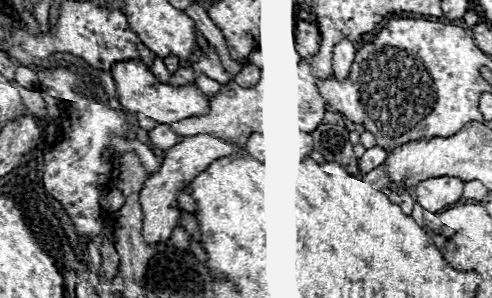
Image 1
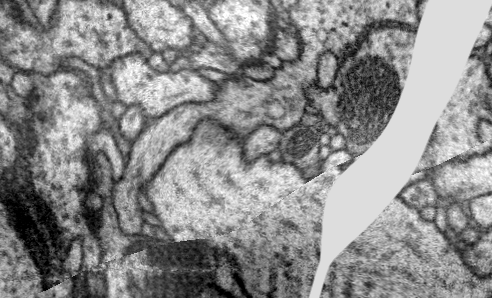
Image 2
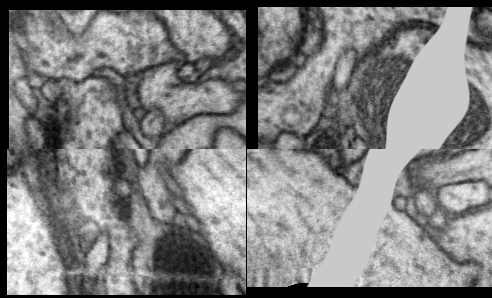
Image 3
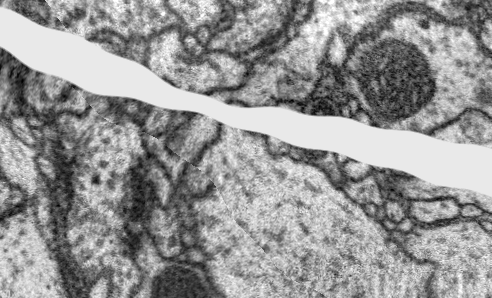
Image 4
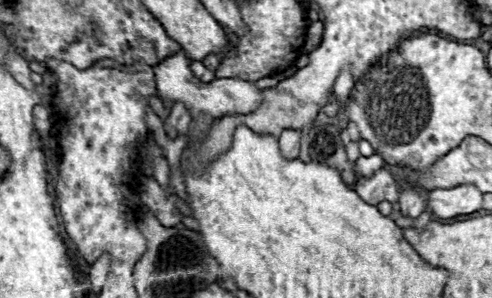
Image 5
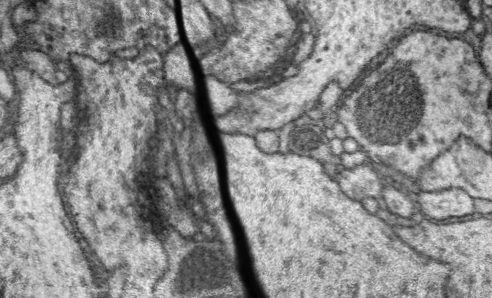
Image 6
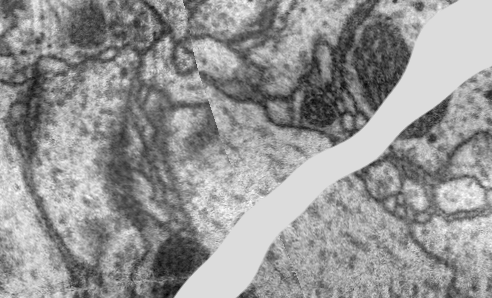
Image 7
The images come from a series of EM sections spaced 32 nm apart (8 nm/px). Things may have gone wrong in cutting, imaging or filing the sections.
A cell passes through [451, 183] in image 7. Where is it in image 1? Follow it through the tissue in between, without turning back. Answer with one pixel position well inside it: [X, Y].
[434, 194]

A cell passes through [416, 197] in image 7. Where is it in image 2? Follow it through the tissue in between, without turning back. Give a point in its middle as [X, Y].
[458, 221]

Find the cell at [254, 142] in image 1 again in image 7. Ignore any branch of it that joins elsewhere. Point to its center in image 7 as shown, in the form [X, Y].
[279, 110]

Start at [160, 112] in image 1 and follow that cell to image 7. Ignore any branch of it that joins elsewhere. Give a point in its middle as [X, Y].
[157, 69]

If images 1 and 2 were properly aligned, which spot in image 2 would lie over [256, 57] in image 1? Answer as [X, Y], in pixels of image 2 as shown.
[266, 58]

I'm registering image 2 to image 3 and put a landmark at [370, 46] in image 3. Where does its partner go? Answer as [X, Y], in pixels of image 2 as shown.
[347, 52]

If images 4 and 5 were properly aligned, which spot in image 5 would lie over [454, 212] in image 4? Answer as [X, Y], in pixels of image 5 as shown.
[474, 203]

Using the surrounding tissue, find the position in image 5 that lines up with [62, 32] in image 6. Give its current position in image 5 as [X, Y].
[39, 34]

